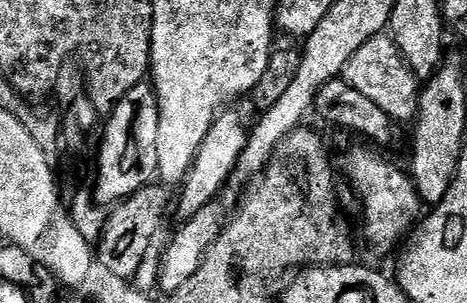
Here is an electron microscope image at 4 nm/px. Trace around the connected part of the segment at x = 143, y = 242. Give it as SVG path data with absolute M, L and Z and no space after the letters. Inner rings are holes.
M152 182L140 192L133 193L118 206L110 209L103 235L97 244L97 258L113 274L132 278L147 260L147 251L155 240L155 235L163 228L167 216L167 192L162 183Z

